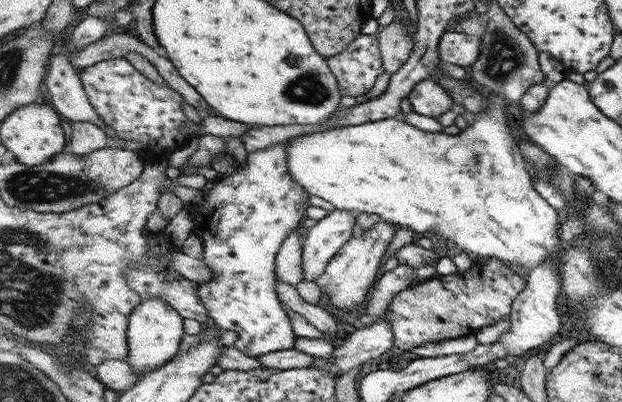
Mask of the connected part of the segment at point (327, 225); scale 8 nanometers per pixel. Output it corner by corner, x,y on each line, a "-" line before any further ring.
335,209
308,230
302,253
304,280
315,282
315,278
324,272
332,256
352,237
352,229
357,223
355,218
350,211

